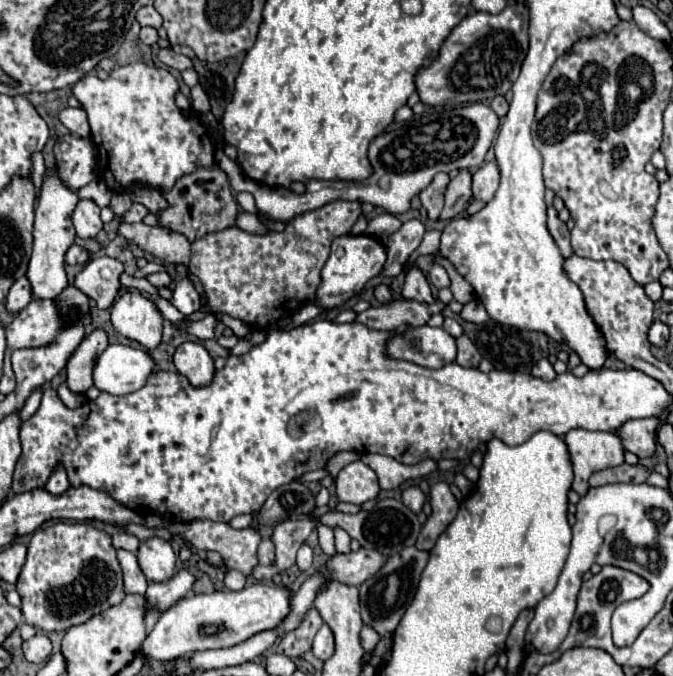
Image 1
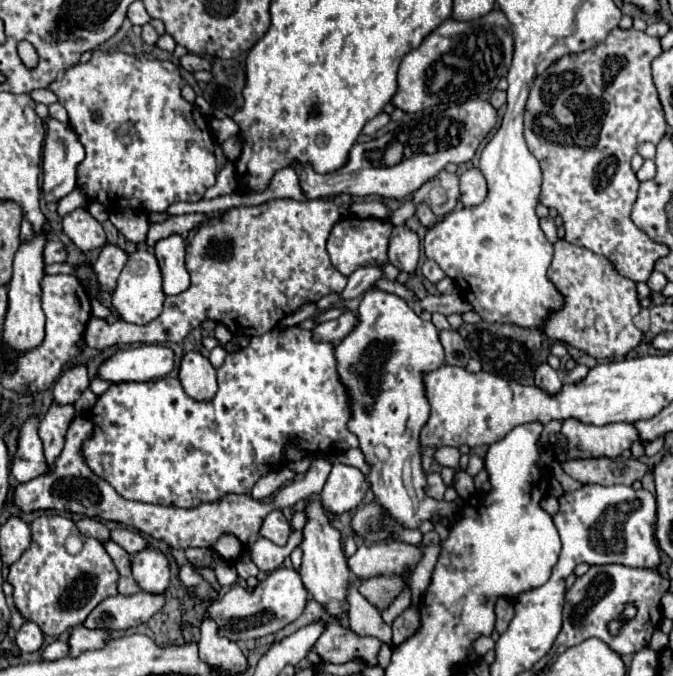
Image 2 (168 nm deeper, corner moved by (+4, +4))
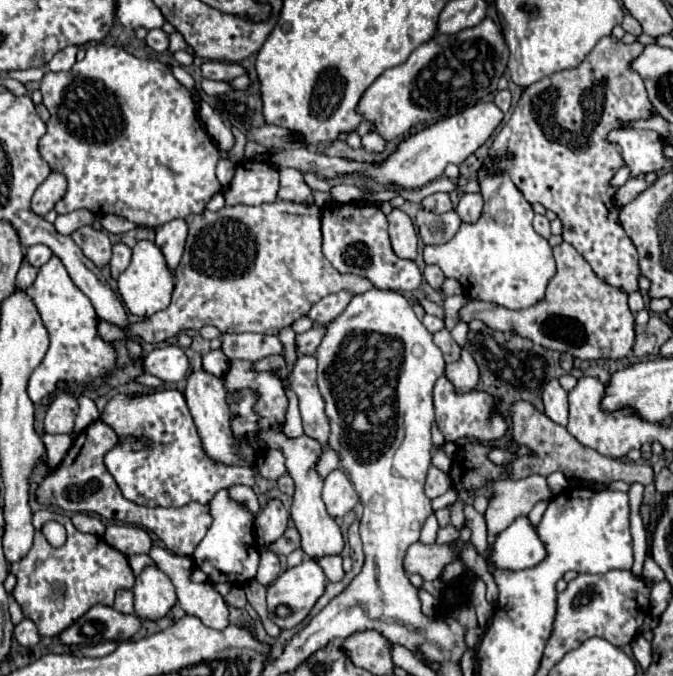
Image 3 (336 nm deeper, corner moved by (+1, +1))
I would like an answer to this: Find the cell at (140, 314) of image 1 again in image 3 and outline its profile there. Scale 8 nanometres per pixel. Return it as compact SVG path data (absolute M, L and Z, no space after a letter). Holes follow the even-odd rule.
M139 240L133 248L133 260L129 268L119 276L119 296L125 304L125 308L135 314L135 316L153 316L155 312L163 310L171 302L171 292L173 292L173 274L169 272L165 258L161 250L149 242L149 240Z

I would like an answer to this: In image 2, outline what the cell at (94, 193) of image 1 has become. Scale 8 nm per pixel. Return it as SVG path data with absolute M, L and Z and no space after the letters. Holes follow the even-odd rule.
M74 189L70 195L66 195L64 199L58 201L56 211L58 211L60 217L64 217L64 215L72 213L74 209L80 209L80 207L86 207L86 205L88 205L88 197L80 189Z

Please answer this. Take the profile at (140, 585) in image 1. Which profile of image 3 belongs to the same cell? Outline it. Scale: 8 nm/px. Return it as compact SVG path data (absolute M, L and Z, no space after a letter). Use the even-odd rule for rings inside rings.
M119 590L113 608L119 612L125 612L125 614L133 614L133 592L131 590Z

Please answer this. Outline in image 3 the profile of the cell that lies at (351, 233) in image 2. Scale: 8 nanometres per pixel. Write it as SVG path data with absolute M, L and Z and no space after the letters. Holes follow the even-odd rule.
M333 204L333 206L325 206L321 210L321 230L323 230L323 254L325 258L333 264L335 270L339 270L341 274L351 272L351 274L359 274L369 278L377 288L381 290L405 290L405 292L413 292L421 286L421 272L417 268L415 262L411 260L403 260L397 258L393 254L391 242L389 242L389 234L387 234L387 216L381 212L381 208L377 208L375 204Z

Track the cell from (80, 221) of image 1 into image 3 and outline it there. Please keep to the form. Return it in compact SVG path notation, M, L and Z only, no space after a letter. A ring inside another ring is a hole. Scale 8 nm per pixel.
M93 226L77 228L71 238L83 250L83 254L93 260L99 268L103 268L111 258L111 242L103 230L95 230Z

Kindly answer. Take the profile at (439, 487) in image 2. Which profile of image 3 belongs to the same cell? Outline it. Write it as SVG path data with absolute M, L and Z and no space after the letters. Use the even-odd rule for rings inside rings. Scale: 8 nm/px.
M431 466L431 468L429 468L429 474L427 474L425 494L427 494L427 496L433 500L433 498L437 498L437 496L445 494L449 486L451 486L449 476L447 476L447 474L443 474L441 470L437 470L435 466Z

